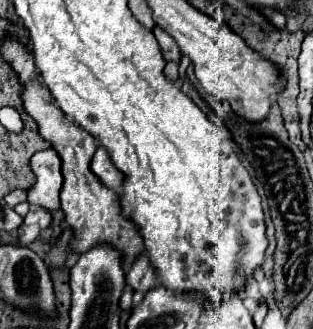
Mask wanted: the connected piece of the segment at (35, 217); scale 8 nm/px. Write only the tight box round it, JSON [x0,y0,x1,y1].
[24,209,52,229]

